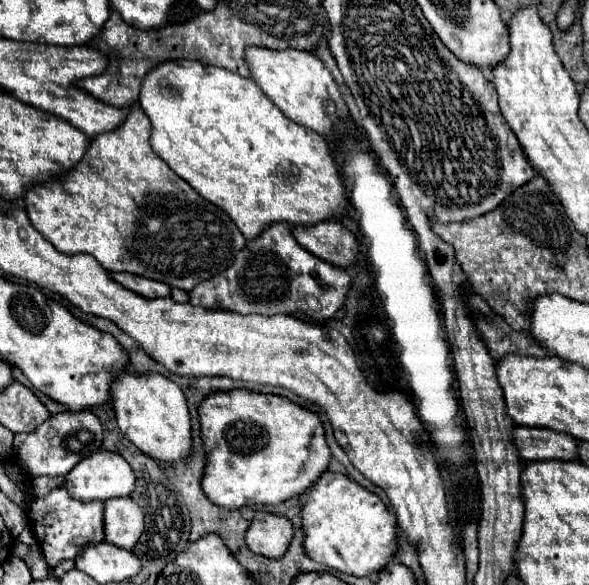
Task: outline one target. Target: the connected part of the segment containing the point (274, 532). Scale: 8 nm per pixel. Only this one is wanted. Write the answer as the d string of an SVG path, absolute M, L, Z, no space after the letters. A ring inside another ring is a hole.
M259 510L249 522L249 528L245 532L245 544L255 554L267 558L279 558L287 550L291 536L293 536L293 526L285 516Z

